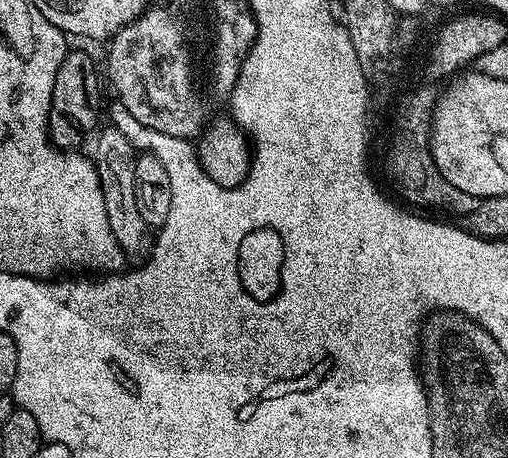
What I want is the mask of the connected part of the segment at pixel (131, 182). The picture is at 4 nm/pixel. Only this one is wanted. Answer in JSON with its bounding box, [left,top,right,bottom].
[93,128,149,257]

